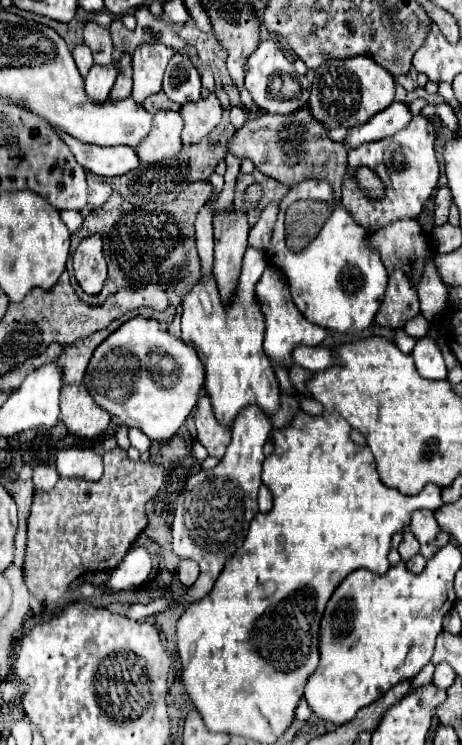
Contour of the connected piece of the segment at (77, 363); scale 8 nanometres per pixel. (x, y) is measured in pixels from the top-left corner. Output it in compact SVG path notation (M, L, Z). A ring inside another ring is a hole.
M146 308L144 310L134 310L134 312L128 312L122 318L114 320L108 330L98 330L98 332L90 334L88 338L80 338L74 344L66 346L64 352L62 352L62 356L60 356L60 364L64 366L64 384L80 384L84 380L86 366L88 366L88 362L90 362L96 346L100 342L104 342L122 322L126 322L132 316L148 316L148 318L154 318L152 316L152 310L146 310Z

